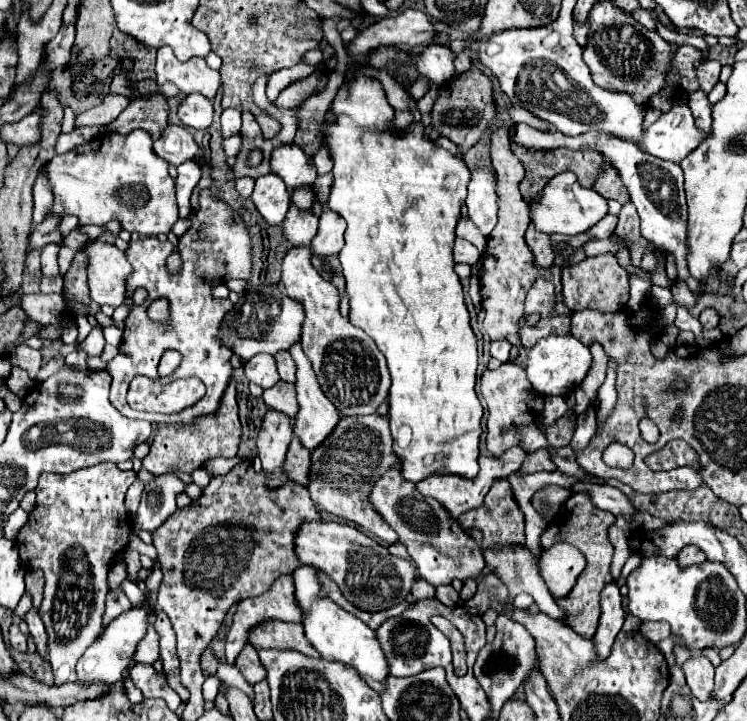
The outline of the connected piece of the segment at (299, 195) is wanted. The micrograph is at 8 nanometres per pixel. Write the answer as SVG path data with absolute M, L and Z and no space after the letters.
M305 187L295 189L293 195L291 195L291 203L293 203L295 207L299 207L301 211L309 211L309 209L313 207L313 203L315 203L315 193L313 193L313 189L311 189L311 187L309 187L309 189L305 189Z

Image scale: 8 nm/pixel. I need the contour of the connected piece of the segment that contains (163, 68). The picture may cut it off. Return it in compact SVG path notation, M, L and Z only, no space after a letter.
M161 47L157 51L157 83L165 81L175 83L183 93L201 93L207 99L213 99L219 91L221 77L219 71L211 69L205 59L193 57L189 61L179 61L169 47Z

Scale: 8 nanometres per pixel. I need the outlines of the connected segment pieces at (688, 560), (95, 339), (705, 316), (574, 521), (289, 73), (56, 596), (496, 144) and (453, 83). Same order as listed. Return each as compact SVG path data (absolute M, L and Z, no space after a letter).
M687 545L685 549L681 549L677 553L677 563L681 569L691 567L691 565L699 565L705 561L705 555L701 555L701 549L697 549L695 545Z
M93 327L93 331L89 333L89 337L85 339L85 345L81 345L81 349L85 349L89 355L99 357L103 353L103 347L105 347L103 327Z
M705 309L701 315L699 315L699 321L703 325L703 329L713 329L719 325L719 313L715 309Z
M575 493L557 511L555 521L545 531L545 533L559 533L555 541L565 541L569 545L575 545L587 557L587 567L579 575L569 597L565 597L563 601L557 601L557 605L561 605L561 609L567 611L567 619L565 619L567 625L571 625L585 639L591 639L597 629L597 621L599 621L599 613L601 613L599 595L601 595L603 587L613 581L611 573L609 573L609 565L611 565L611 557L613 557L613 545L609 541L609 525L613 525L613 521L615 521L615 517L611 513L597 509L591 503L591 497L587 493Z
M321 61L319 65L299 63L295 67L291 67L291 69L281 69L281 71L273 73L273 75L269 75L269 83L267 83L267 97L269 97L269 101L275 101L283 89L287 89L291 83L311 75L313 71L317 71L317 67L325 69L325 61Z
M101 463L89 469L79 469L77 473L59 475L43 473L35 489L37 501L35 509L29 513L27 525L17 535L17 549L21 561L31 569L43 569L45 573L45 599L41 605L41 619L49 633L49 661L53 665L55 685L71 683L75 677L75 661L101 633L101 617L105 611L107 573L117 561L117 555L127 549L131 521L125 509L125 493L135 481L133 471L119 471L115 463Z
M499 125L491 133L491 163L497 171L497 193L499 193L499 223L487 237L487 249L483 253L481 261L481 307L485 311L483 329L489 335L491 341L503 339L505 335L517 335L517 323L523 317L523 301L531 287L531 283L537 277L545 277L549 281L561 281L561 269L557 265L553 267L535 267L533 265L533 253L529 251L525 243L525 231L529 227L531 215L529 215L529 203L519 193L519 183L525 175L525 167L521 161L513 155L509 149L509 129Z
M471 67L469 71L451 77L443 85L439 85L439 95L435 99L433 111L431 111L431 125L439 131L441 137L451 139L459 149L459 157L465 155L465 151L479 141L483 131L487 131L489 123L495 117L495 105L493 105L493 91L491 91L491 79L485 77L479 69Z

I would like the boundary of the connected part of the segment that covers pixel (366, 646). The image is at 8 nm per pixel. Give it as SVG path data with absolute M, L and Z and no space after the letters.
M301 565L295 573L295 595L297 601L305 613L303 617L303 627L305 627L305 635L311 641L311 645L321 653L323 659L327 661L337 661L343 665L349 665L353 669L357 669L359 677L377 693L385 691L385 681L389 677L389 665L387 665L387 657L381 649L381 643L375 635L373 629L369 629L361 619L353 617L351 613L347 613L345 609L341 609L339 605L335 605L331 599L327 597L319 597L321 585L317 581L317 569Z

